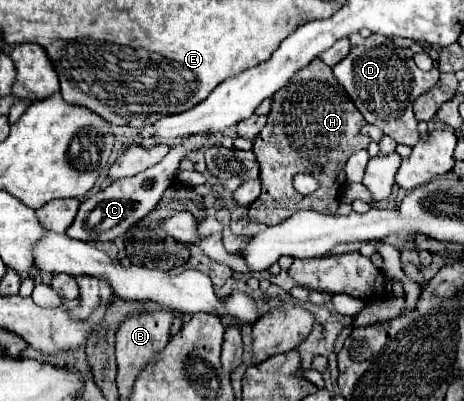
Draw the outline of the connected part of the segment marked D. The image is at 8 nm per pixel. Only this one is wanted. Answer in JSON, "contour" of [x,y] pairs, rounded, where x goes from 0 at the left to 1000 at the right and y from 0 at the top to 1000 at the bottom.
{"contour":[[[759,82],[754,107],[754,132],[716,167],[720,197],[737,212],[737,222],[746,222],[767,272],[793,307],[810,312],[858,357],[892,367],[905,352],[905,337],[901,302],[888,282],[888,257],[901,237],[944,207],[948,177],[940,167],[927,177],[901,172],[884,132],[853,117],[845,97],[828,87],[797,87],[793,97],[784,97],[776,82]]]}

